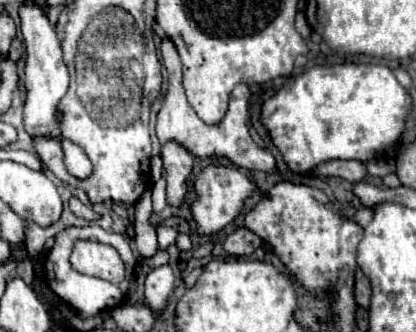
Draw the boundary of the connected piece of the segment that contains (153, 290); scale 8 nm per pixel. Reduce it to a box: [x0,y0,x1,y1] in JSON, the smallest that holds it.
[145,265,175,315]

